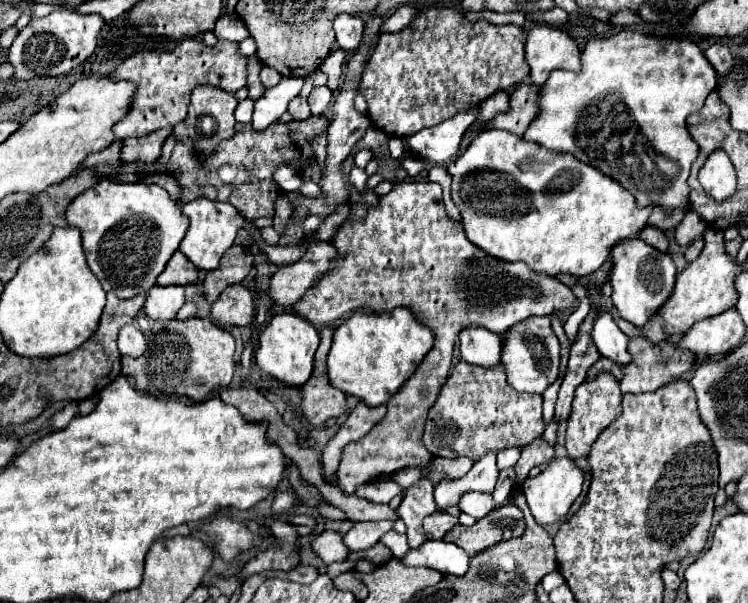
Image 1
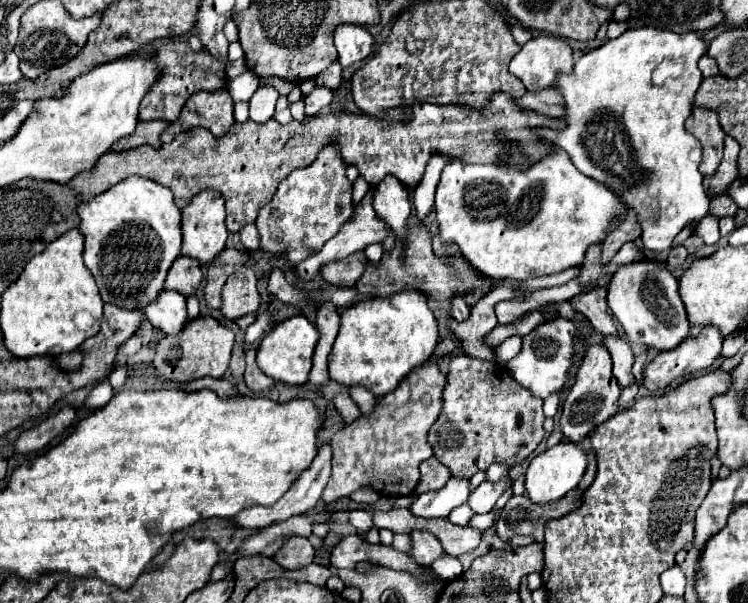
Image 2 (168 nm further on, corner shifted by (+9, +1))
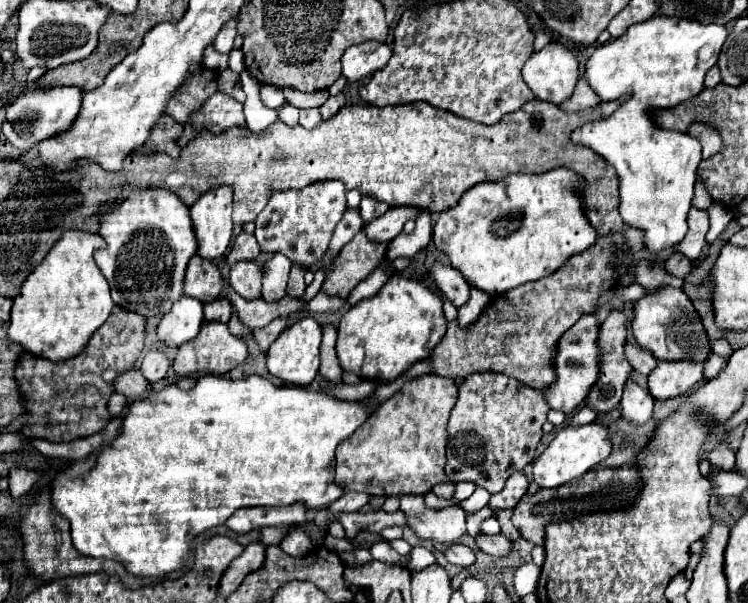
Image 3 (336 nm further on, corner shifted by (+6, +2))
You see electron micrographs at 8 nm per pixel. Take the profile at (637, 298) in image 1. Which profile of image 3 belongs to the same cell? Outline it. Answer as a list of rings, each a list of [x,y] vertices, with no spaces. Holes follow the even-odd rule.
[[[664,285],[656,291],[648,291],[642,299],[634,301],[632,331],[634,331],[636,343],[642,349],[650,351],[656,359],[704,361],[710,355],[708,335],[702,327],[702,321],[696,313],[692,301],[686,297],[686,293],[682,289],[676,289],[670,285]]]

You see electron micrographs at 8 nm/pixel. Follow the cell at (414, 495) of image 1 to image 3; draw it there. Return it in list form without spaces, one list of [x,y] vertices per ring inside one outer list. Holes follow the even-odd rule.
[[[452,543],[446,547],[444,551],[446,559],[452,563],[452,565],[460,565],[460,567],[468,567],[474,563],[474,551],[466,545],[460,545],[460,543]]]

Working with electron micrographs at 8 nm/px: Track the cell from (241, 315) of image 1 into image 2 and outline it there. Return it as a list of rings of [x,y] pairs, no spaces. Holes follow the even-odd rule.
[[[251,266],[237,268],[225,288],[223,288],[223,316],[229,320],[237,320],[245,314],[255,314],[261,304],[261,296],[257,292],[257,276]]]

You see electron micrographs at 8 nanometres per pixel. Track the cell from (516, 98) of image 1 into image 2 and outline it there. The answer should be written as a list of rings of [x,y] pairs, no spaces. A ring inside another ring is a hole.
[[[545,88],[539,92],[527,92],[525,96],[521,96],[517,100],[517,104],[521,108],[531,108],[531,110],[545,114],[545,116],[561,118],[565,112],[565,100],[563,100],[563,94],[559,88]]]

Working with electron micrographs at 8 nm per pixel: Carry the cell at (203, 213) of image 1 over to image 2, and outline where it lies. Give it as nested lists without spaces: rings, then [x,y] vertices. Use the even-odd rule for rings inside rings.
[[[217,190],[199,192],[187,208],[183,208],[183,248],[185,256],[195,256],[201,264],[209,264],[223,248],[227,240],[225,228],[225,200]]]

